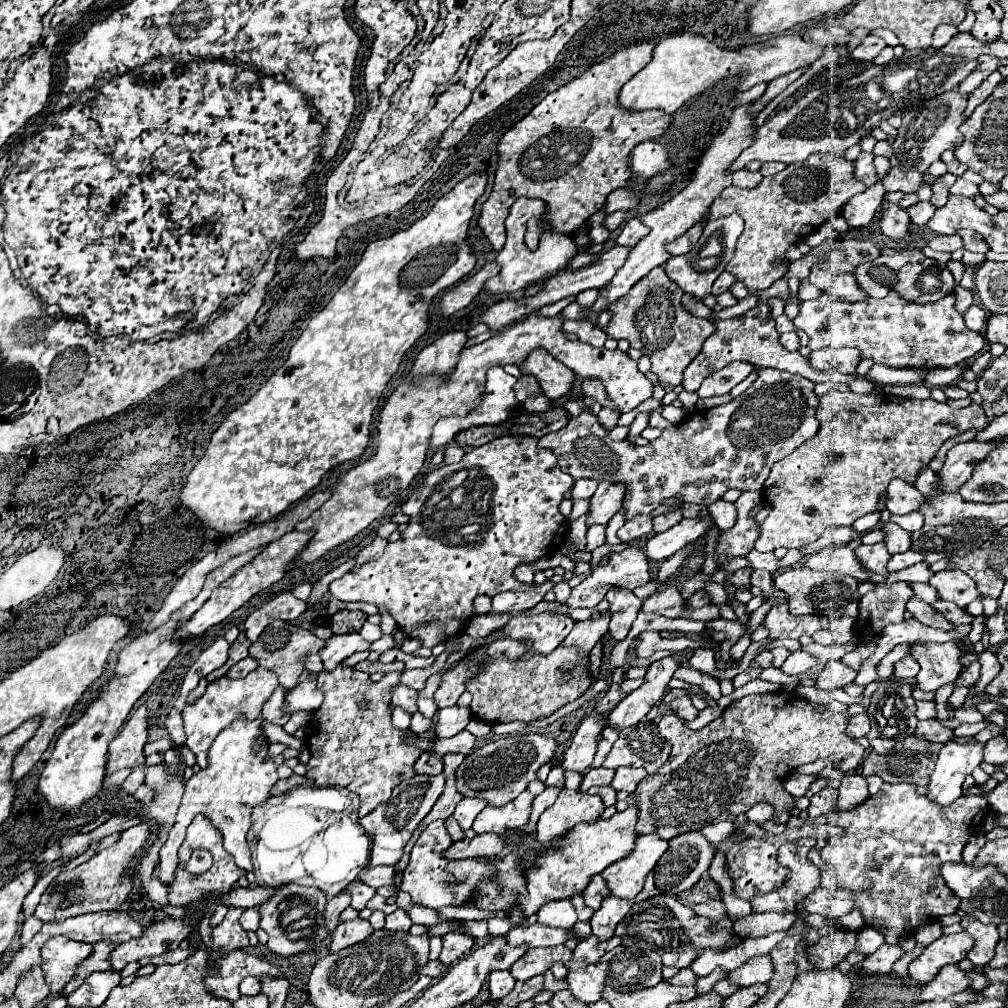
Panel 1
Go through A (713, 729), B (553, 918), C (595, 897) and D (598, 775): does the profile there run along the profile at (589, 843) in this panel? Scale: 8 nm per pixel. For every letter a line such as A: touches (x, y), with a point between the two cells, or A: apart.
A: touches (636, 818)
B: touches (551, 900)
C: touches (589, 881)
D: apart

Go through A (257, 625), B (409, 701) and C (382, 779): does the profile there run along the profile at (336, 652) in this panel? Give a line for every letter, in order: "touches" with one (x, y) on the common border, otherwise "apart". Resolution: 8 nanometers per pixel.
A: apart
B: apart
C: touches (333, 669)

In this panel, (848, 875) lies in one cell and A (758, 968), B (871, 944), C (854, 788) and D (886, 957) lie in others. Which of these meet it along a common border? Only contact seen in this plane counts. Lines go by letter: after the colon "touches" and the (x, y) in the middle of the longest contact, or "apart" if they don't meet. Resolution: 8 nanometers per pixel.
A: apart
B: touches (878, 931)
C: touches (853, 807)
D: touches (890, 944)

